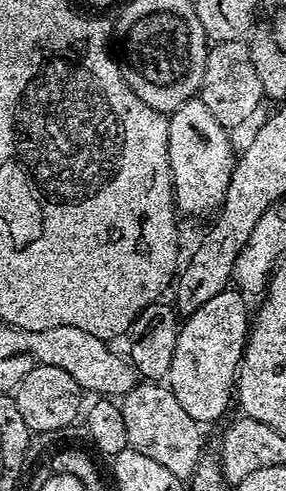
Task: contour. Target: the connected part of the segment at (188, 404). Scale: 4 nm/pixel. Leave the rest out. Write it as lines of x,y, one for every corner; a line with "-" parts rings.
229,289
210,297
202,309
181,322
178,345
174,345
174,361
170,365
166,383
182,409
201,425
212,423
224,415
228,402
233,402
240,359
250,330
250,311
245,296
239,290

